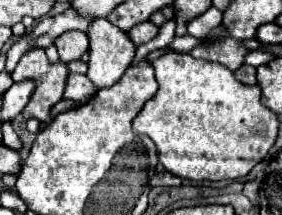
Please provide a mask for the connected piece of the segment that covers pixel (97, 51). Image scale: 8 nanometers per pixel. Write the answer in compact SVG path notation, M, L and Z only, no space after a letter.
M95 19L89 35L89 71L87 77L99 87L111 87L121 79L135 57L135 43L125 31L111 25L107 19Z

